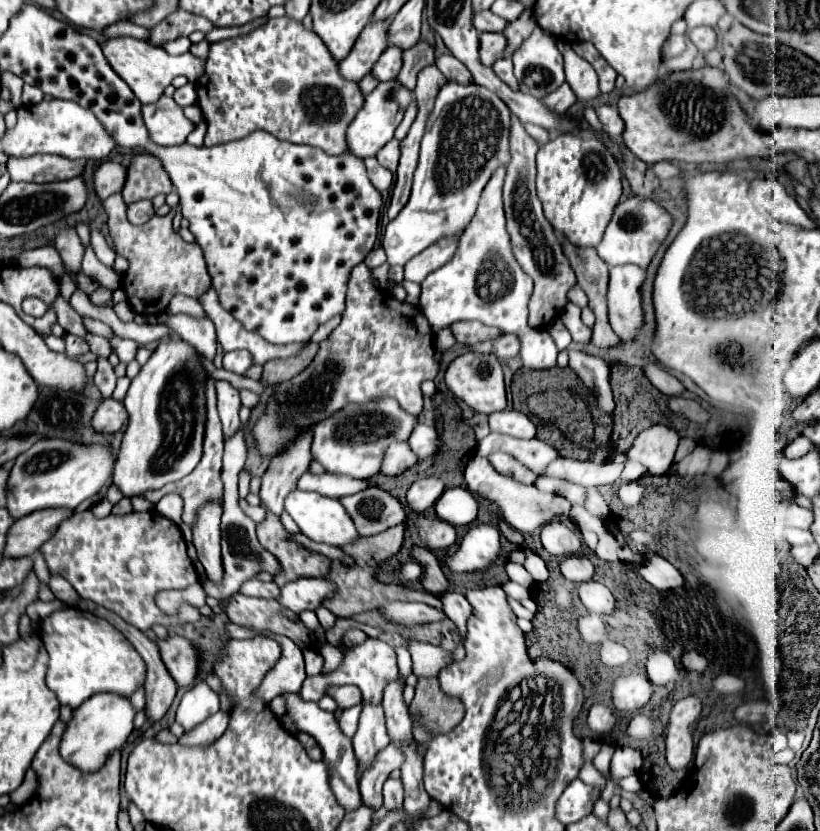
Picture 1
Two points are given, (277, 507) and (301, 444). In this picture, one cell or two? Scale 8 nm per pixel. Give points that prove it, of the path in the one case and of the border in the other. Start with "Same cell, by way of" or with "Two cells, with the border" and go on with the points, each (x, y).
Same cell, by way of (276, 506), (272, 494)

